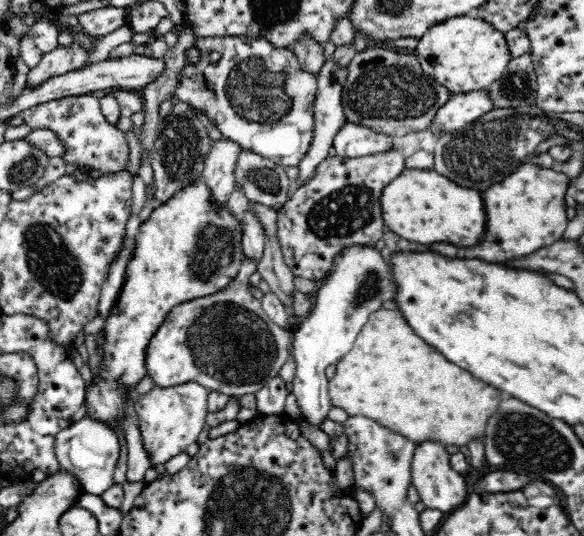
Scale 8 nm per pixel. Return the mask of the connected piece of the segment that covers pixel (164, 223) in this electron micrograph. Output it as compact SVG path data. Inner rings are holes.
M203 177L195 179L193 183L187 183L183 185L183 189L179 189L173 193L163 203L159 203L156 209L149 215L149 218L141 223L139 231L135 233L134 241L134 251L129 263L126 265L125 279L123 281L123 287L119 292L119 297L117 297L115 305L111 307L111 313L107 315L104 325L103 325L103 336L105 336L105 343L103 343L102 361L98 367L98 373L93 374L93 379L91 383L85 387L85 406L86 413L85 417L91 418L91 420L97 420L103 422L111 428L114 429L115 425L122 426L124 421L124 415L126 410L126 399L128 398L128 393L135 391L135 387L139 382L148 375L147 373L147 348L150 339L157 333L159 327L165 321L167 314L173 309L173 307L179 304L202 298L208 295L213 295L218 291L224 290L231 281L235 279L235 276L239 273L241 264L246 260L245 254L242 252L242 233L243 233L243 223L237 219L237 217L231 213L226 207L227 203L223 203L223 206L219 206L215 203L214 197L212 196L212 191L209 189L206 180Z

